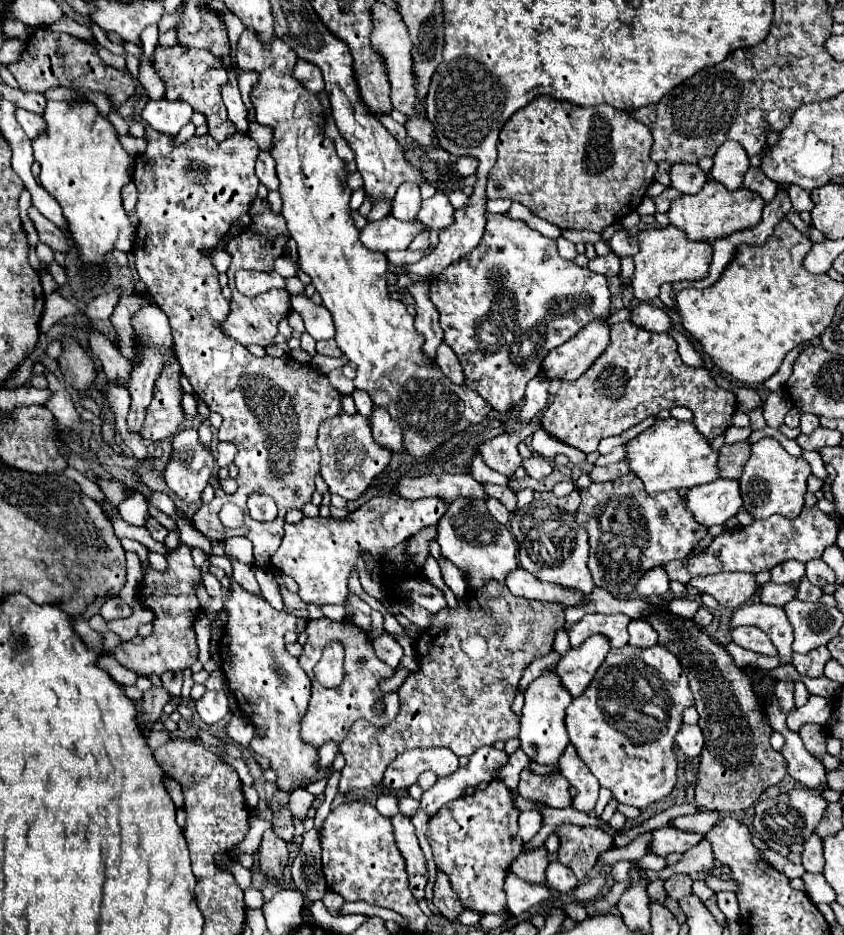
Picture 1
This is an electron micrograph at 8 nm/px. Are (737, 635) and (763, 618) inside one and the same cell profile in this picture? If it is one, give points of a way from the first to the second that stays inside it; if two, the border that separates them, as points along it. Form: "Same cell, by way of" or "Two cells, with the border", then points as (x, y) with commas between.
Two cells, with the border (731, 631), (740, 626), (758, 627), (770, 637), (772, 644), (777, 649), (777, 654)

